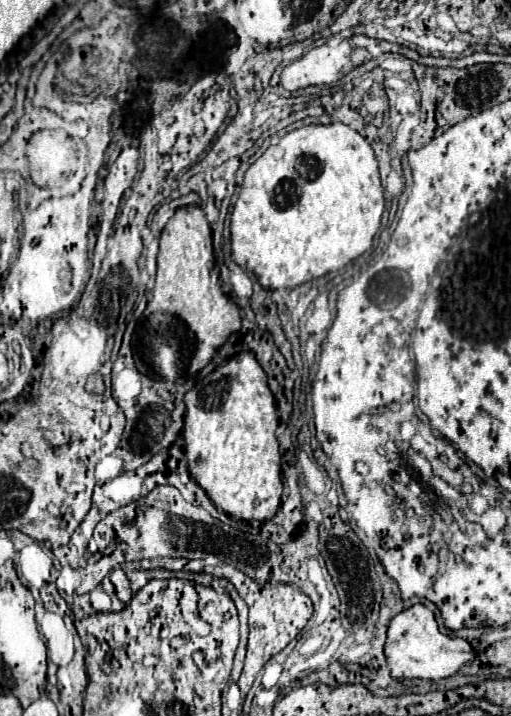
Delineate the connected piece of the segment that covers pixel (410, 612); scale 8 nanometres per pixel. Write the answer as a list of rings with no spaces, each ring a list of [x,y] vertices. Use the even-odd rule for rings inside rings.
[[[413,604],[411,608],[401,610],[387,626],[385,658],[391,670],[391,676],[401,678],[423,678],[423,680],[441,680],[453,676],[463,664],[471,662],[475,652],[467,640],[457,636],[445,636],[437,630],[433,612],[423,604]]]

